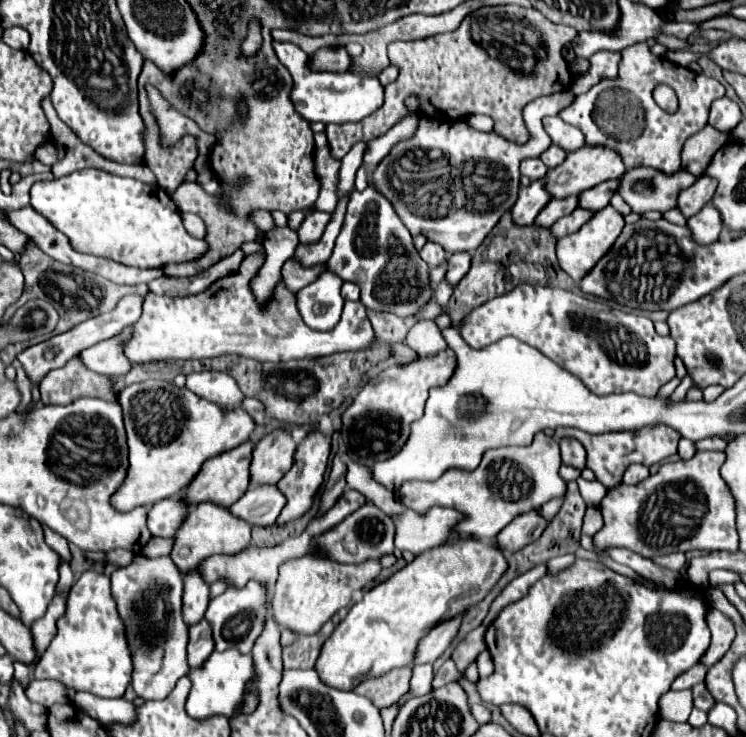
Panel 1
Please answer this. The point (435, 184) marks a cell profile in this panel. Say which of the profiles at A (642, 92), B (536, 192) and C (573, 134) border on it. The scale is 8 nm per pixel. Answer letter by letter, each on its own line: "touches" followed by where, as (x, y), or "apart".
A: touches (566, 106)
B: touches (516, 199)
C: touches (545, 129)

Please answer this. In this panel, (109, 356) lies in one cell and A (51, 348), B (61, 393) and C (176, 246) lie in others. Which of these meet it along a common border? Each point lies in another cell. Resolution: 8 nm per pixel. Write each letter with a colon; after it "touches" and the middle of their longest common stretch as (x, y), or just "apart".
A: touches (104, 340)
B: touches (90, 370)
C: apart

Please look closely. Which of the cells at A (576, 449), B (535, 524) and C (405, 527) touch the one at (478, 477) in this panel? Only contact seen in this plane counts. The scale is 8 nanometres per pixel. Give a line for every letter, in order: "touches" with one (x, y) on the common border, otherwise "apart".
A: touches (559, 451)
B: touches (514, 518)
C: touches (439, 506)

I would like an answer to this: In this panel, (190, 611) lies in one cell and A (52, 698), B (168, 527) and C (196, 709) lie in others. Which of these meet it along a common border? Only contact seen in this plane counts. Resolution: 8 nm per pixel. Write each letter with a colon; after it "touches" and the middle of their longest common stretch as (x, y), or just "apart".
A: apart
B: apart
C: apart

